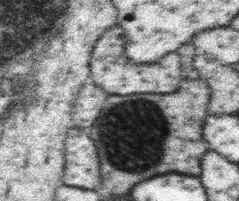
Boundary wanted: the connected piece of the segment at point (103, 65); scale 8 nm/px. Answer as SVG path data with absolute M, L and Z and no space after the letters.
M111 27L107 29L101 39L97 41L95 49L93 49L93 55L91 55L91 77L95 79L95 83L105 89L107 93L113 93L113 95L133 95L133 93L159 93L159 91L173 91L173 85L177 83L177 89L179 89L179 83L181 83L181 57L177 53L169 53L165 55L159 63L151 63L151 65L135 65L131 63L127 57L125 57L125 33L121 27Z

